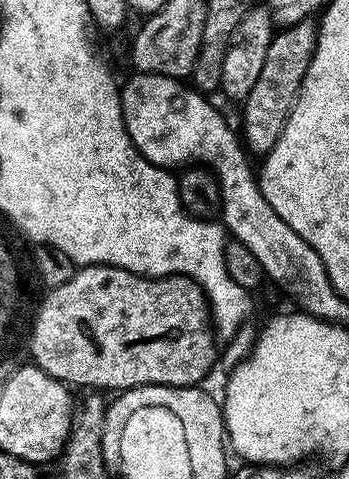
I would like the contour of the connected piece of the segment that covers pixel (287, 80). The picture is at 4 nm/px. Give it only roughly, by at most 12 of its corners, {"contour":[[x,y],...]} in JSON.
{"contour":[[313,19],[275,31],[241,137],[276,146],[316,50]]}

